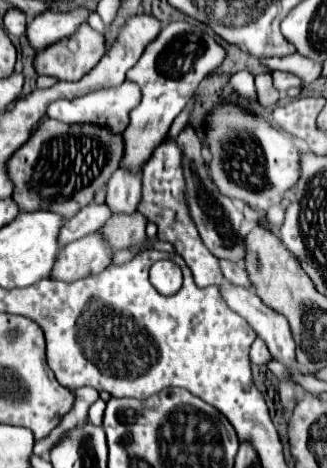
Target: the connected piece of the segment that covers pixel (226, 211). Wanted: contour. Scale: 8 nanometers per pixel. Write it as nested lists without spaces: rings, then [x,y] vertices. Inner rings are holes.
[[[189,125],[179,133],[177,143],[183,149],[183,173],[185,173],[185,183],[187,183],[189,211],[191,211],[191,217],[197,225],[197,231],[199,231],[203,243],[219,259],[243,261],[243,257],[245,257],[245,245],[243,245],[245,235],[239,231],[239,223],[243,221],[243,213],[239,211],[239,207],[229,197],[219,195],[217,187],[207,177],[205,153],[203,153],[201,139],[197,137],[197,133]]]

